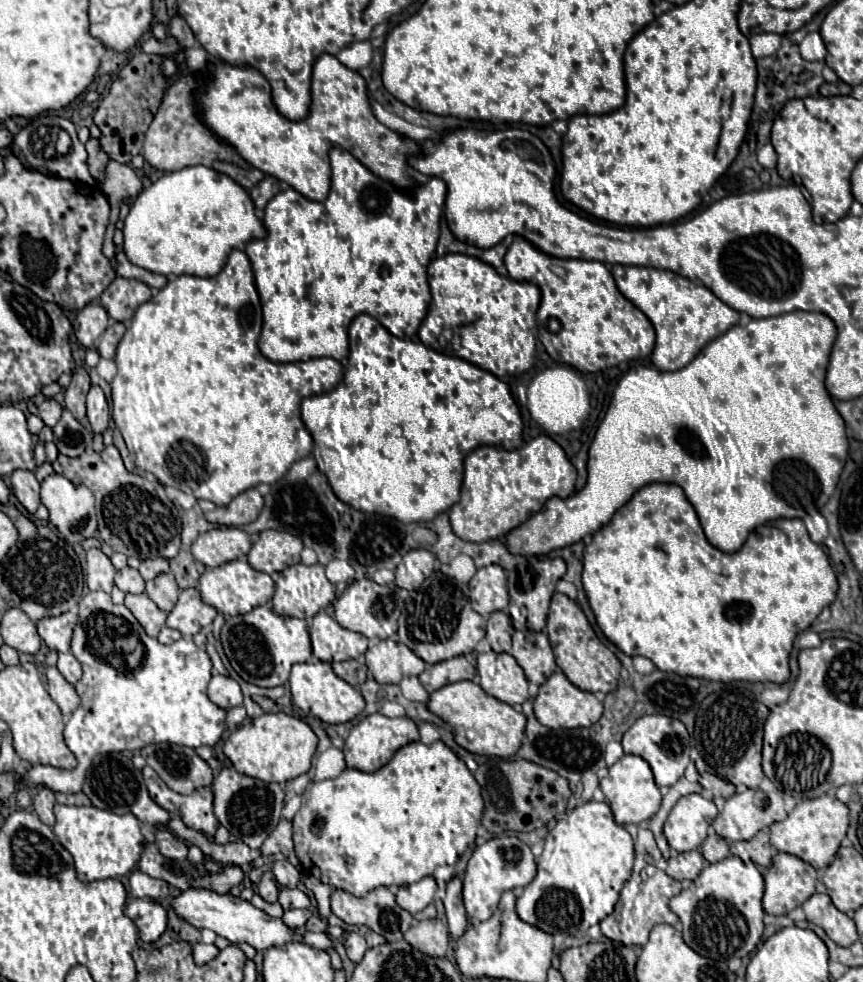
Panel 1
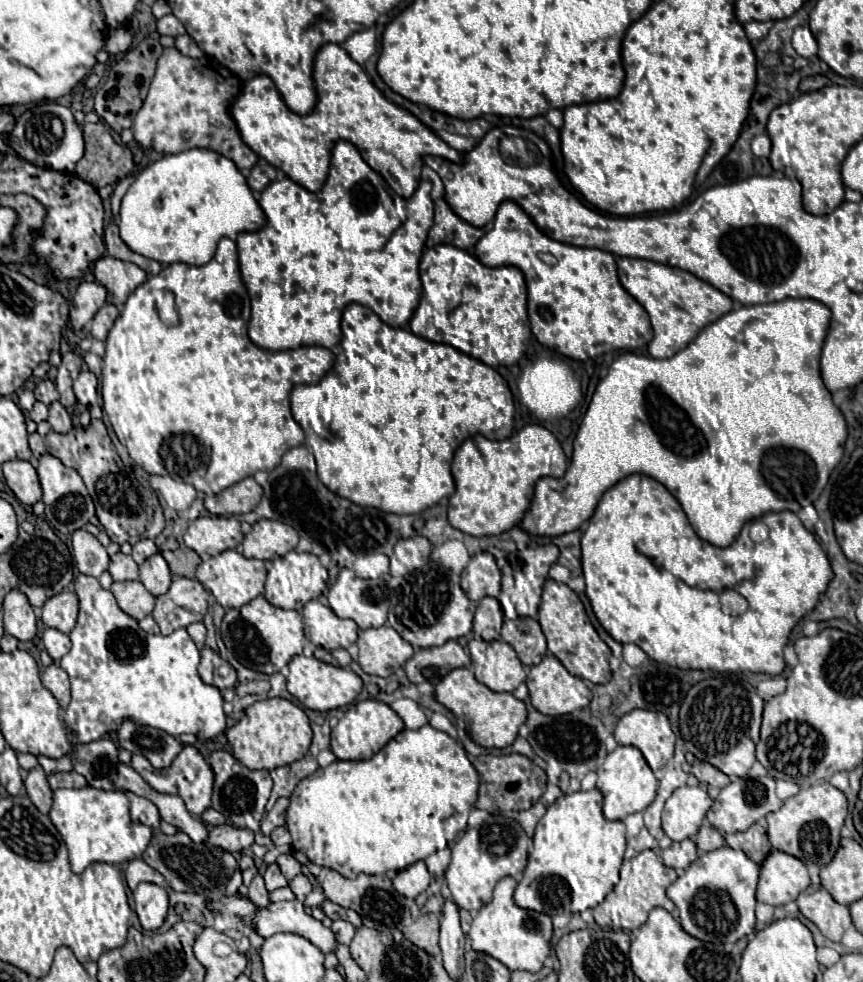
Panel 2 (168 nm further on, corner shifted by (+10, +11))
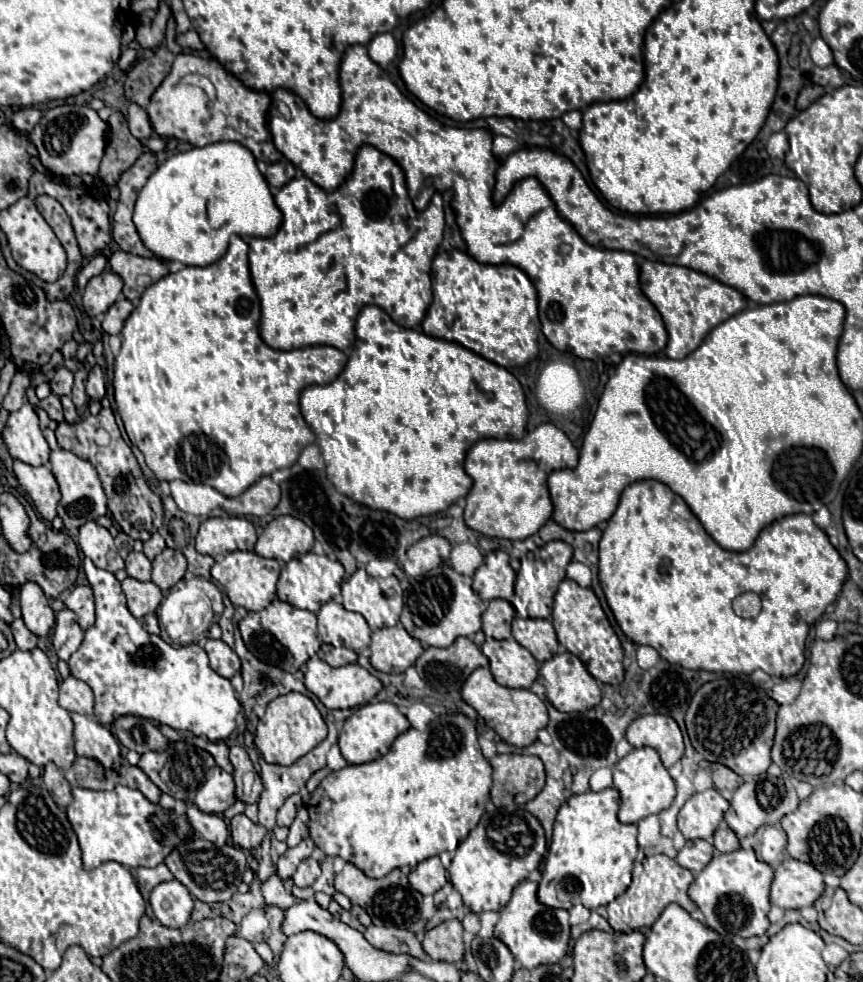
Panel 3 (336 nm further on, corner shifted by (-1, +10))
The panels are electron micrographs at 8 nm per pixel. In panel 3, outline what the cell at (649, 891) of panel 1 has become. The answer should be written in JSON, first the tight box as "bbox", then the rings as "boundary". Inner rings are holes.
{"bbox":[606,855,698,932],"boundary":[[[666,855],[644,857],[642,863],[636,863],[636,867],[632,871],[632,883],[626,889],[626,893],[606,906],[610,926],[616,932],[630,932],[640,930],[642,927],[650,927],[660,917],[664,907],[670,903],[678,903],[688,913],[694,913],[698,907],[688,897],[688,887],[692,881],[694,881],[692,873],[688,869],[680,867],[674,859],[670,859]]]}

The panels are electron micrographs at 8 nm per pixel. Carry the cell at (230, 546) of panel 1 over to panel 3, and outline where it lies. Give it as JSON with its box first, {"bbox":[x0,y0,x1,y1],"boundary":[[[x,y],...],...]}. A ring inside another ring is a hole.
{"bbox":[196,517,256,557],"boundary":[[[208,517],[196,535],[196,551],[216,557],[230,551],[254,551],[256,529],[244,517]]]}

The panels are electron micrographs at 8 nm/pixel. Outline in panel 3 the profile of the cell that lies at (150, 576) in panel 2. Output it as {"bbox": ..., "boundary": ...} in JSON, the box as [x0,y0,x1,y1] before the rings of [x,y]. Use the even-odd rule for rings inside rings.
{"bbox":[152,549,186,593],"boundary":[[[164,549],[152,561],[152,581],[166,593],[172,585],[176,585],[186,571],[186,557],[178,549]]]}

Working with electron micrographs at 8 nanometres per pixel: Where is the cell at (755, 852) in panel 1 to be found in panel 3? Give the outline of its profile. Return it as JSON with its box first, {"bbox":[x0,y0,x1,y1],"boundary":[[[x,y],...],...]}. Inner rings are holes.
{"bbox":[738,820,786,867],"boundary":[[[781,820],[774,825],[763,825],[754,834],[738,840],[742,848],[753,849],[758,860],[772,867],[778,867],[786,859],[786,833]]]}

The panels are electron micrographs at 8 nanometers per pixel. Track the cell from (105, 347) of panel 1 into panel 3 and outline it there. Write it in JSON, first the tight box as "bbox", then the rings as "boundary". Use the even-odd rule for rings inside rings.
{"bbox":[102,297,134,335],"boundary":[[[120,297],[106,313],[104,313],[104,321],[102,321],[102,329],[110,335],[118,335],[120,329],[124,327],[124,321],[128,319],[128,315],[132,313],[134,305],[132,301],[128,301],[126,297]]]}

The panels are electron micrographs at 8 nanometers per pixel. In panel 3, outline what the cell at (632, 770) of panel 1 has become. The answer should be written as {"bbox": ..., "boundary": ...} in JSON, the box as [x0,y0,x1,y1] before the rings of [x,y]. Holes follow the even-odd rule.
{"bbox":[614,747,676,823],"boundary":[[[652,747],[632,749],[624,759],[614,765],[614,787],[620,791],[620,811],[618,819],[622,823],[638,823],[640,819],[668,809],[676,797],[674,779],[662,765],[658,753]]]}

